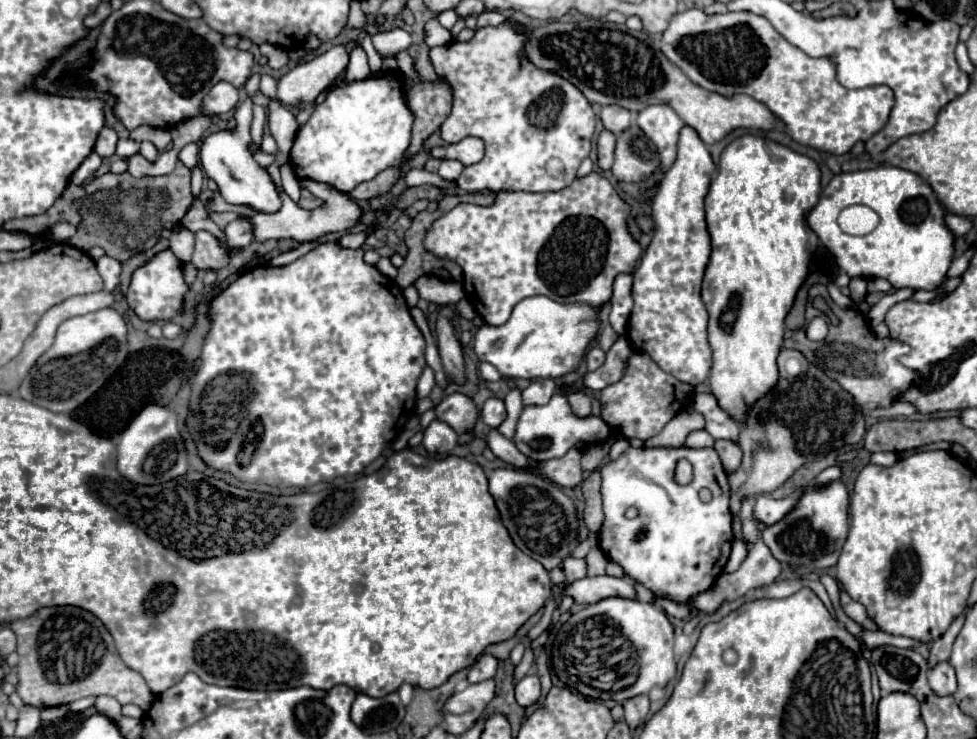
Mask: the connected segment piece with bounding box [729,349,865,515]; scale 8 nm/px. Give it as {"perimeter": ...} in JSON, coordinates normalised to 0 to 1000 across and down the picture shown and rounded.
{"perimeter":[[[801,472],[797,478],[797,521],[777,540],[765,564],[765,575],[758,581],[756,589],[756,605],[760,608],[760,624],[752,640],[746,640],[746,656],[748,656],[748,694],[754,697],[758,686],[758,675],[767,673],[771,675],[777,667],[789,667],[797,656],[801,656],[820,629],[836,624],[844,618],[846,613],[857,610],[859,605],[875,602],[885,589],[885,562],[881,548],[875,545],[873,535],[869,535],[857,516],[853,516],[849,507],[844,507],[842,499],[834,497],[826,488],[826,483],[820,475],[814,472]]]}

